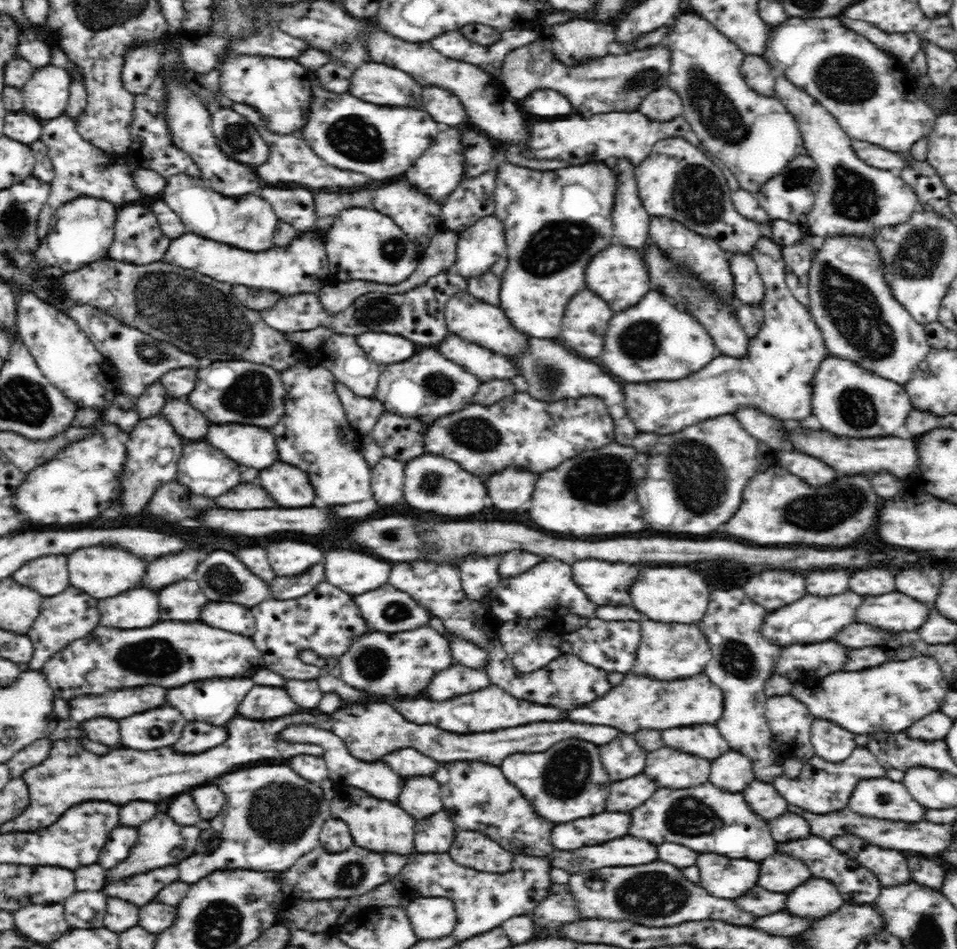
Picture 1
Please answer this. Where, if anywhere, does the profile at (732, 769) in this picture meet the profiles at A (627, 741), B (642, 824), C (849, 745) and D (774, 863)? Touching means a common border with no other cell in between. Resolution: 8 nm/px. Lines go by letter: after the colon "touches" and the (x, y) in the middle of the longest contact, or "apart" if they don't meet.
A: apart
B: touches (723, 788)
C: apart
D: apart

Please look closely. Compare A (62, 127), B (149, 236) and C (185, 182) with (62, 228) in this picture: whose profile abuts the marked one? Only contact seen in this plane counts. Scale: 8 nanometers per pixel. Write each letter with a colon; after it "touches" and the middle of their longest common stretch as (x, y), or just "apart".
A: touches (77, 198)
B: touches (113, 231)
C: apart

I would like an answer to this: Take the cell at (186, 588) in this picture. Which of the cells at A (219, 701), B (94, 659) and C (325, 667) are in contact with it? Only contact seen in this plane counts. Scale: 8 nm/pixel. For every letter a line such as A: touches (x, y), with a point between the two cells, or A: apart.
A: apart
B: touches (181, 620)
C: apart

